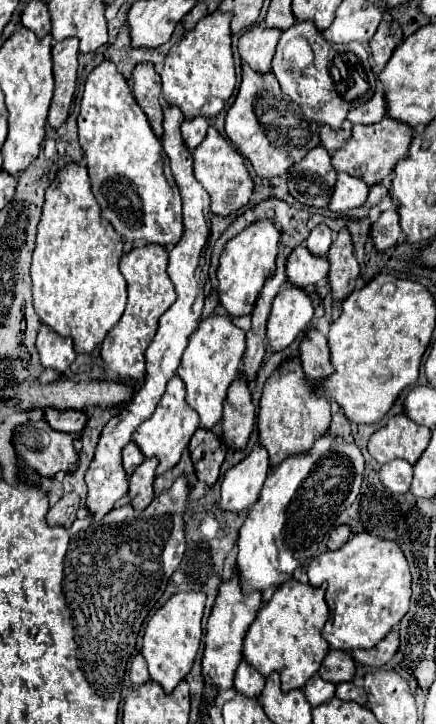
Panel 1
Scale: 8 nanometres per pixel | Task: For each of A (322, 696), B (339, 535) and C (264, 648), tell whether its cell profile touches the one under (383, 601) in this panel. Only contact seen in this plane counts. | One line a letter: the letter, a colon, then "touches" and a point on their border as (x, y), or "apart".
A: apart
B: touches (341, 545)
C: touches (329, 611)

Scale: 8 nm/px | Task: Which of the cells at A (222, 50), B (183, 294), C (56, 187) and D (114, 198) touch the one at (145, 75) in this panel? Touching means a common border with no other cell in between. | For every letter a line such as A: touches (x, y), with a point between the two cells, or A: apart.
A: touches (160, 90)
B: touches (162, 122)
C: apart
D: touches (144, 113)

